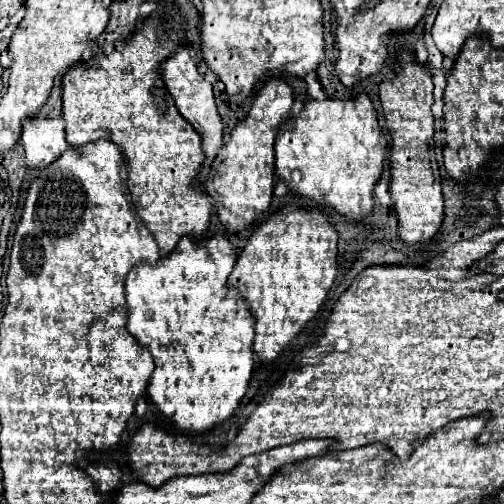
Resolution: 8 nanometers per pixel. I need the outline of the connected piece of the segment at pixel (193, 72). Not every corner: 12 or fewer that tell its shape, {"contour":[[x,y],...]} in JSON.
{"contour":[[188,50],[168,58],[162,78],[178,112],[202,138],[206,160],[222,146],[222,120],[212,84]]}

